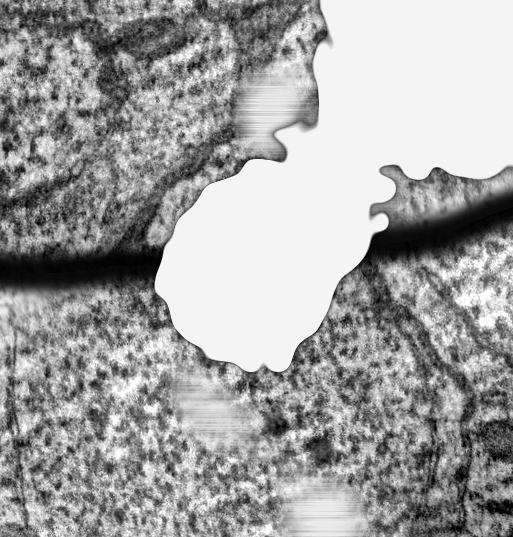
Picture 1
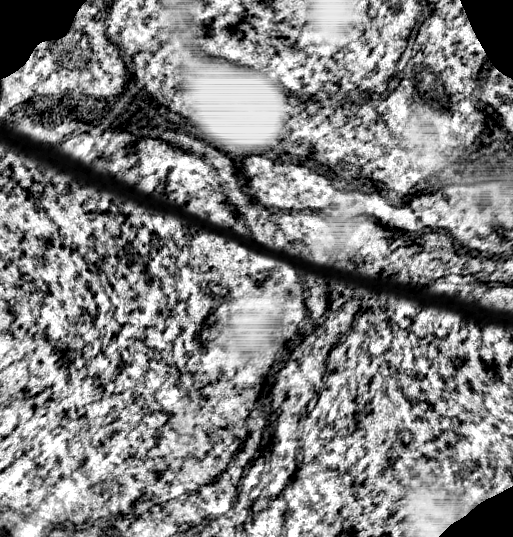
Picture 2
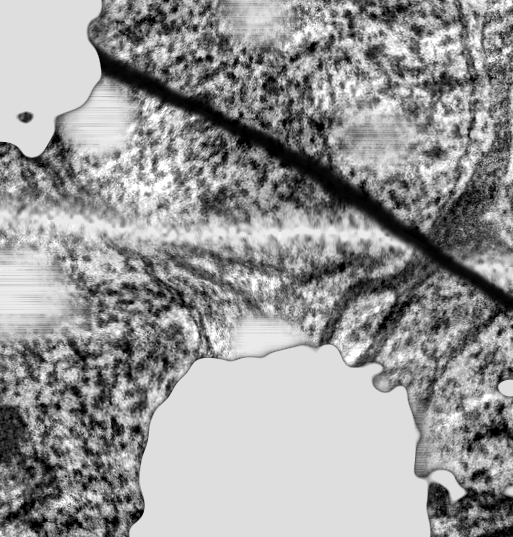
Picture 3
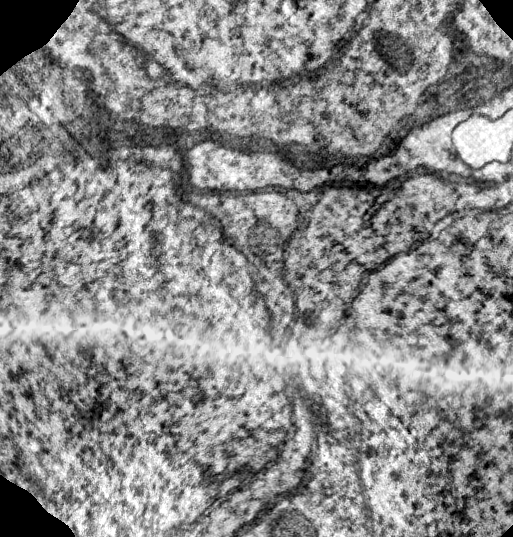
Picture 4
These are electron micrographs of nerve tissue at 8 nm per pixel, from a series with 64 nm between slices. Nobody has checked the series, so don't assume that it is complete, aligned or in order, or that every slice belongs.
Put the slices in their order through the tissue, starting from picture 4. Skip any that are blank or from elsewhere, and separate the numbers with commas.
4, 2, 3, 1

